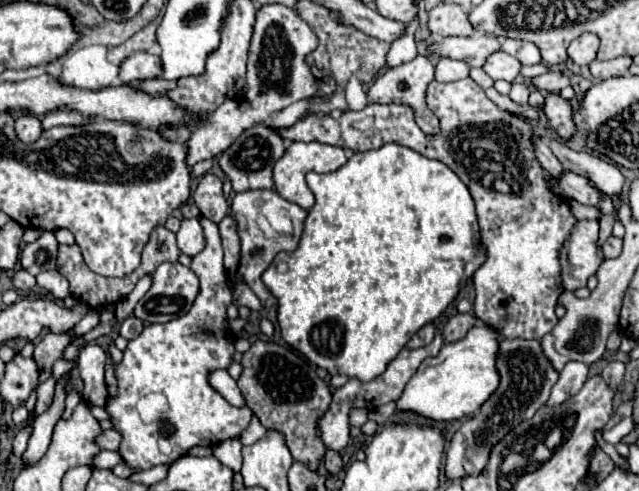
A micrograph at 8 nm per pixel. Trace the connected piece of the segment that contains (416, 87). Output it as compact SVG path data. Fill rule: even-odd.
M416 56L414 60L410 60L406 64L400 64L396 68L390 68L390 70L378 74L376 80L372 82L370 90L368 90L368 102L376 102L376 104L408 104L416 112L416 124L420 126L420 130L424 134L428 134L428 136L436 136L436 132L440 132L438 118L426 106L426 88L428 88L428 84L432 80L434 80L432 62L426 56Z

